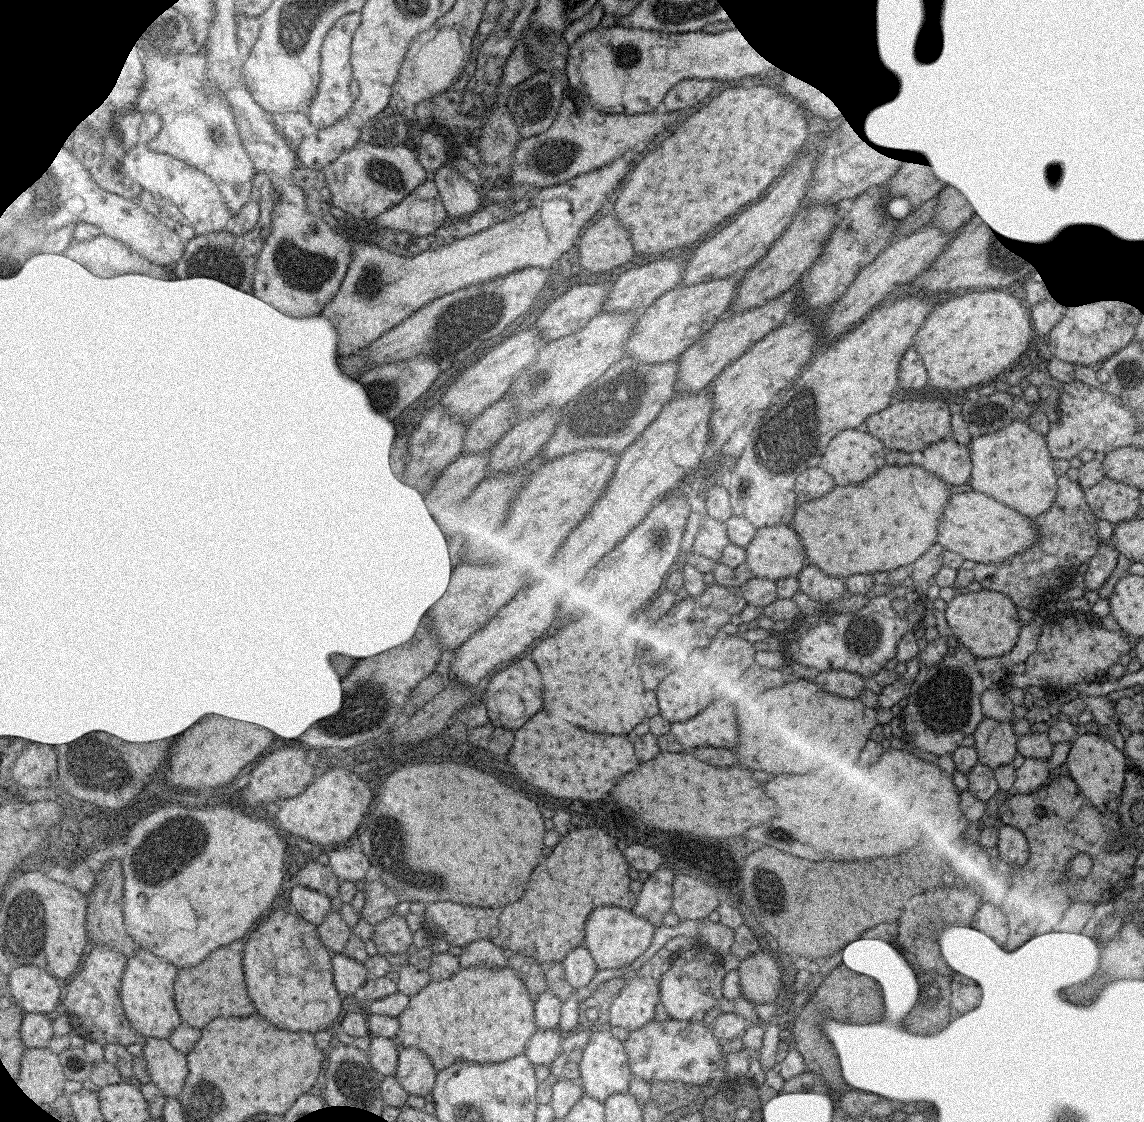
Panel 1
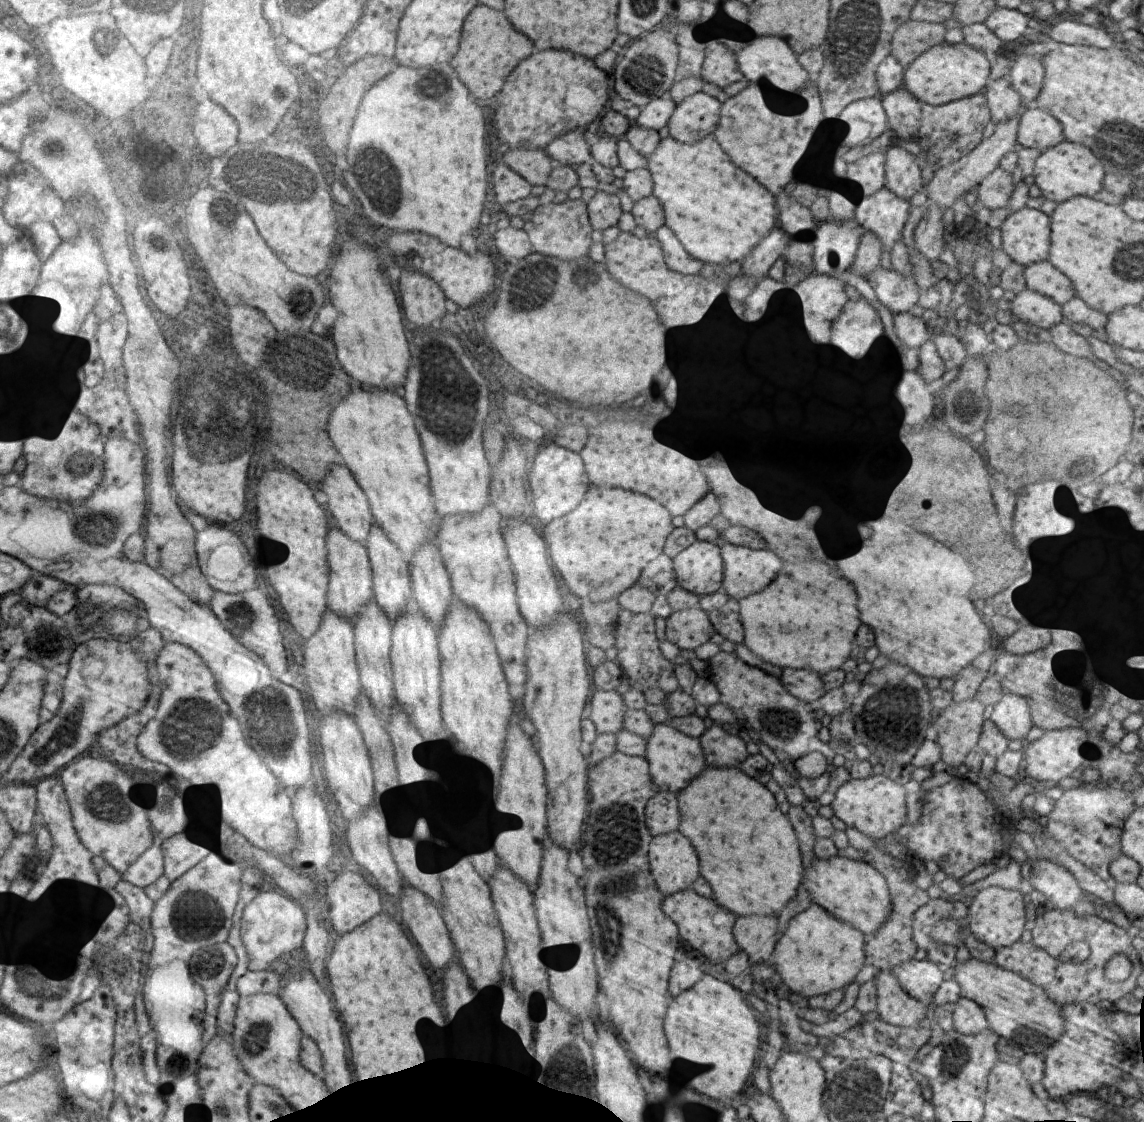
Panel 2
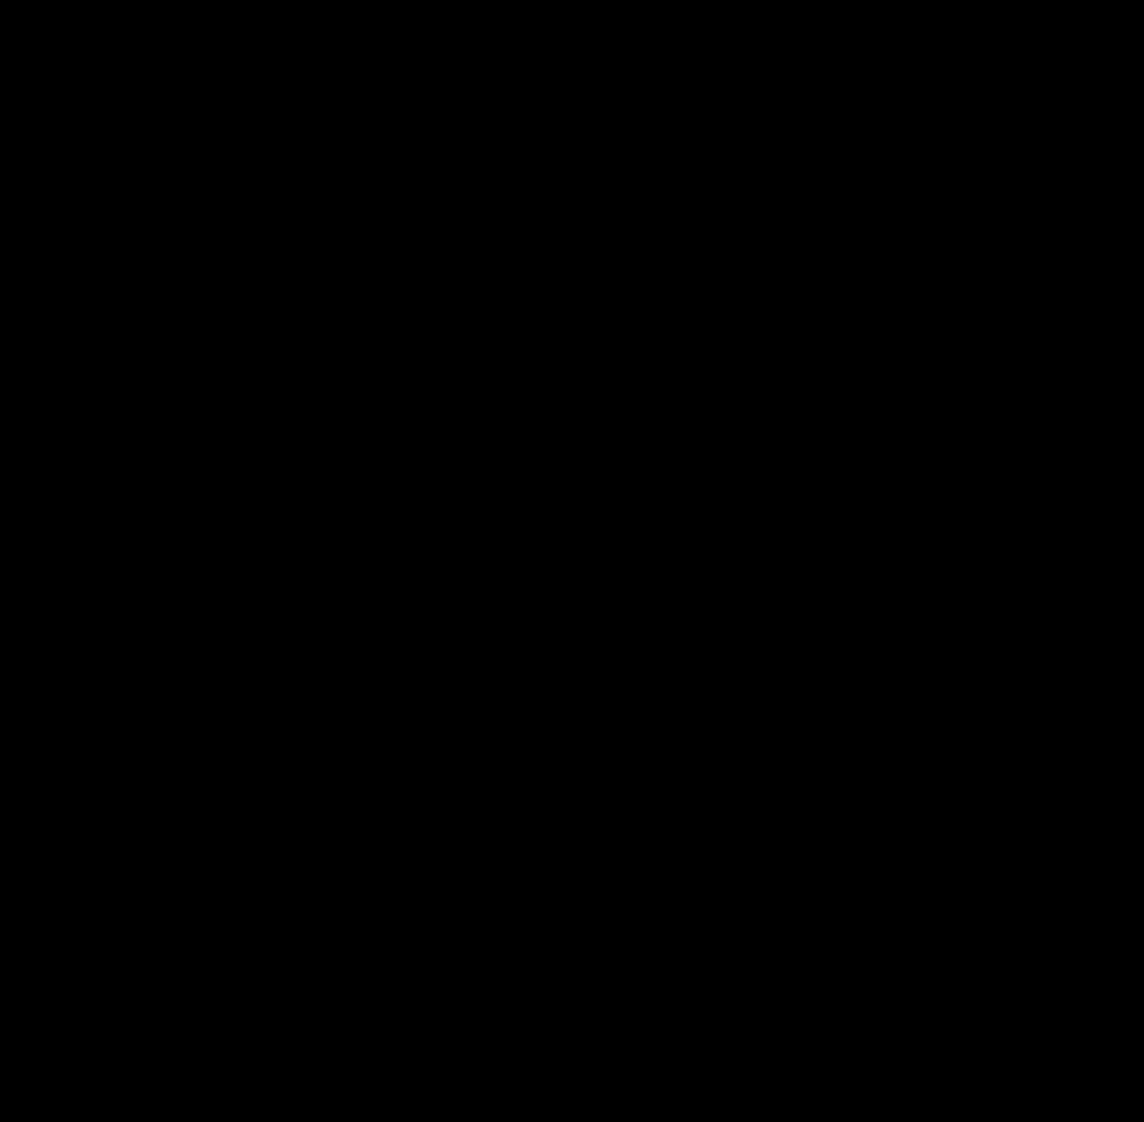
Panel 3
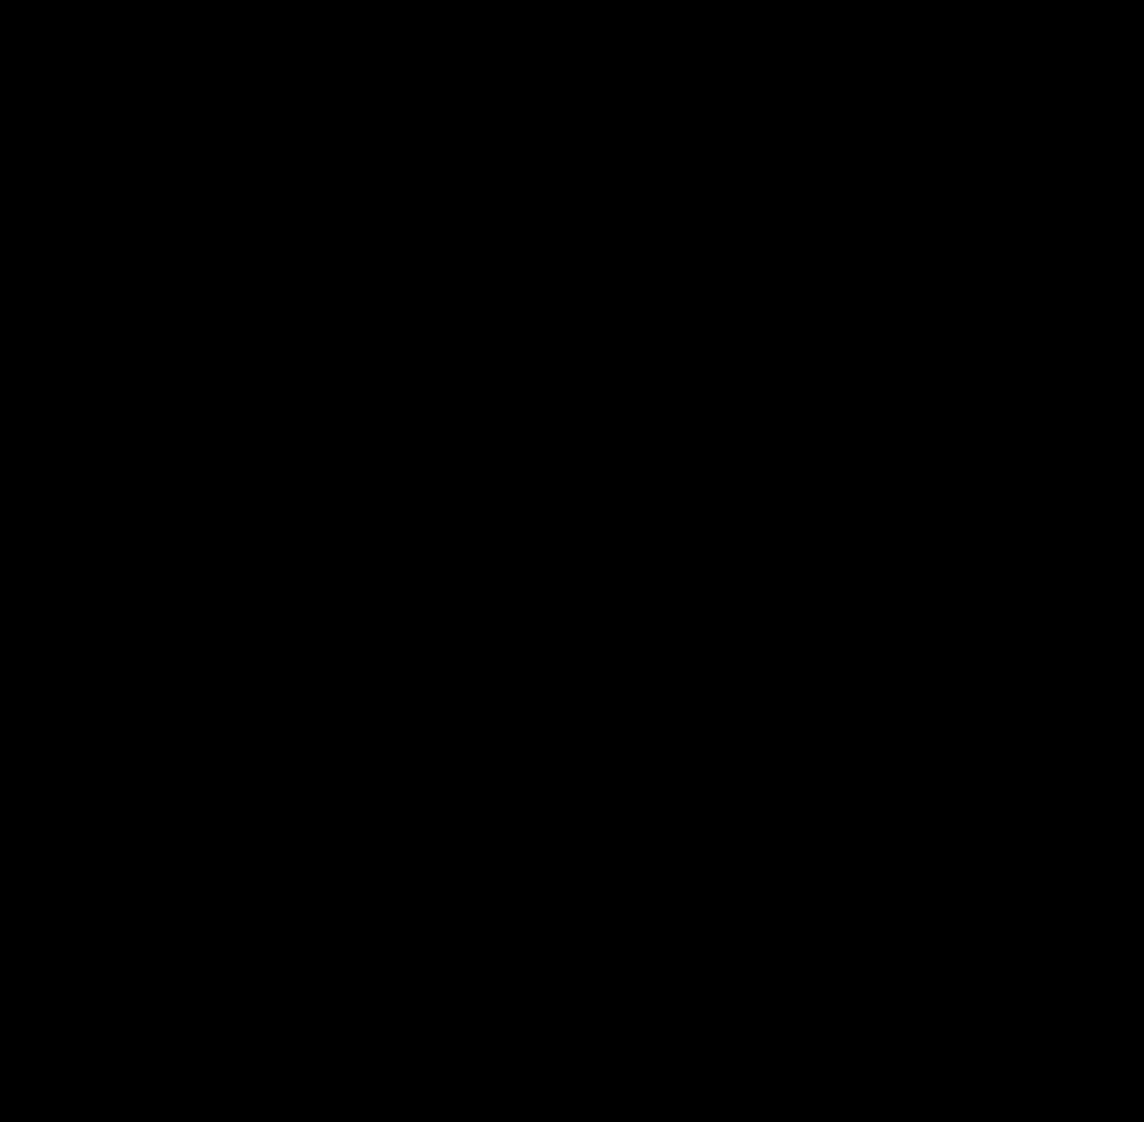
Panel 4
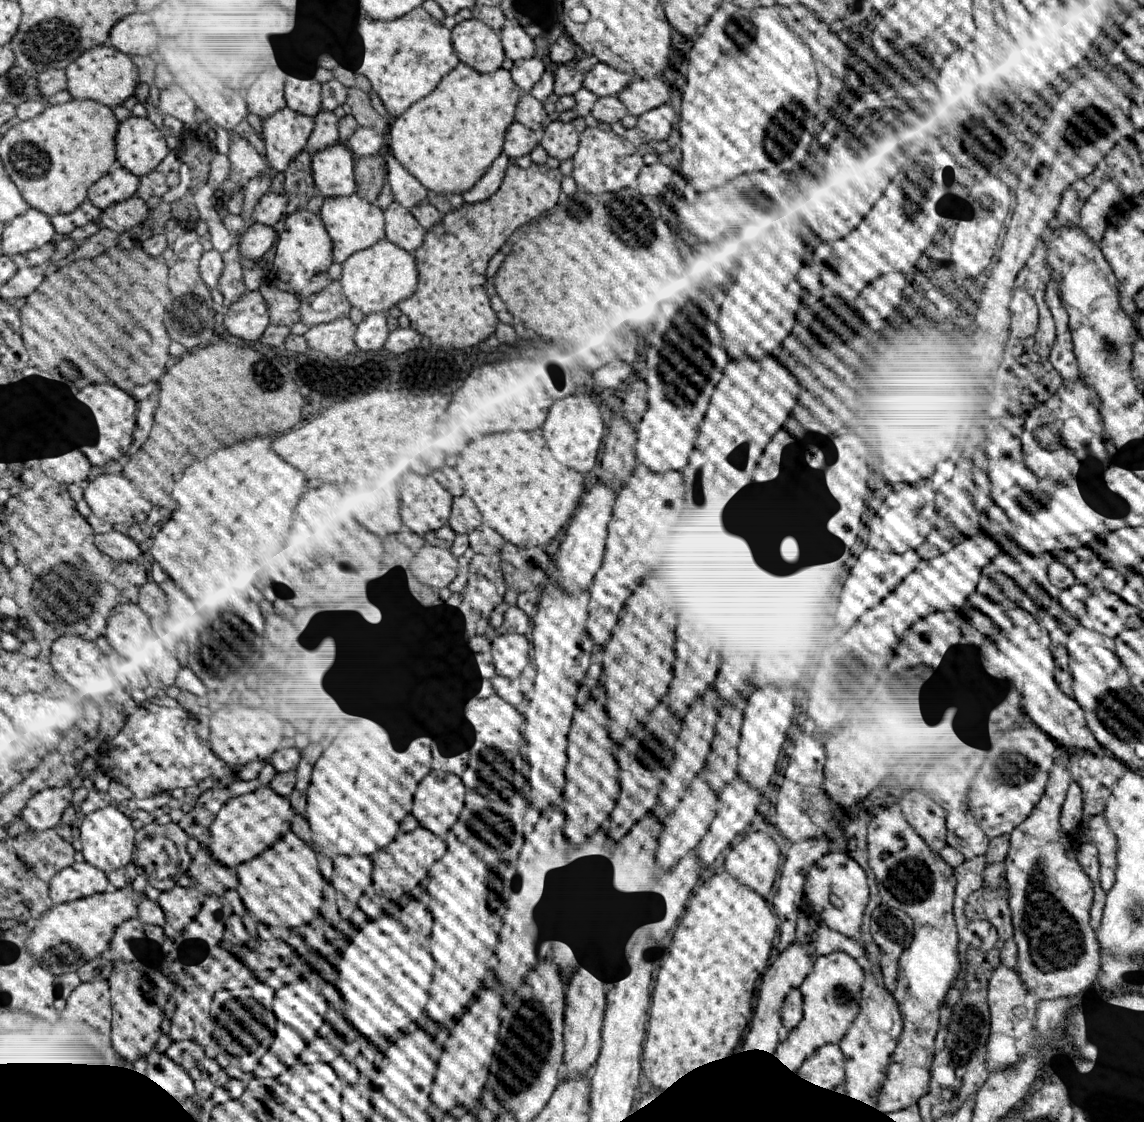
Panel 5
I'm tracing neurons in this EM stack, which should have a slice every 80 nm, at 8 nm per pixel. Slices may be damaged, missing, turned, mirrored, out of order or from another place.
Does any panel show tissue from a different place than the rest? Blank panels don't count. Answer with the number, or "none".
none

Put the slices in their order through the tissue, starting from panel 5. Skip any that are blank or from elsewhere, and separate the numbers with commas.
5, 2, 1

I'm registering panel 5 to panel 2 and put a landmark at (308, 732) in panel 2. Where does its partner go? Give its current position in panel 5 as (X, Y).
(808, 691)

